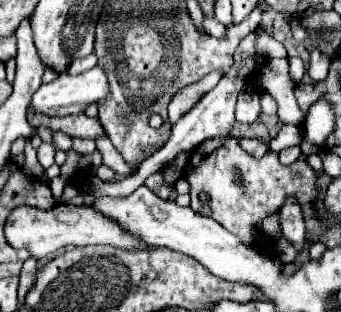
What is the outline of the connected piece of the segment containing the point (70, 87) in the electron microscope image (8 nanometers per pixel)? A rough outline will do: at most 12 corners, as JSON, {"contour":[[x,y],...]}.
{"contour":[[104,70],[58,76],[32,96],[30,110],[82,114],[110,94]]}

